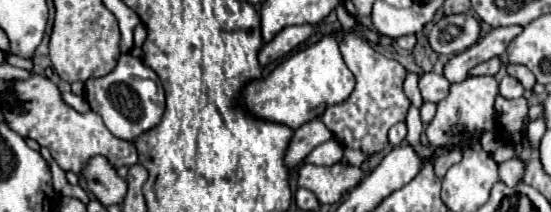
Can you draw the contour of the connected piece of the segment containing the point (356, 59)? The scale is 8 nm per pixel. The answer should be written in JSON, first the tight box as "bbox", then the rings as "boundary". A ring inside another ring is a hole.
{"bbox":[322,32,410,154],"boundary":[[[354,32],[344,34],[340,40],[340,52],[346,66],[356,76],[356,88],[348,100],[328,106],[322,120],[346,148],[360,148],[366,154],[380,152],[384,146],[388,146],[388,130],[406,118],[406,110],[410,106],[410,100],[402,92],[402,78],[406,76],[406,70],[396,60],[376,52]]]}

